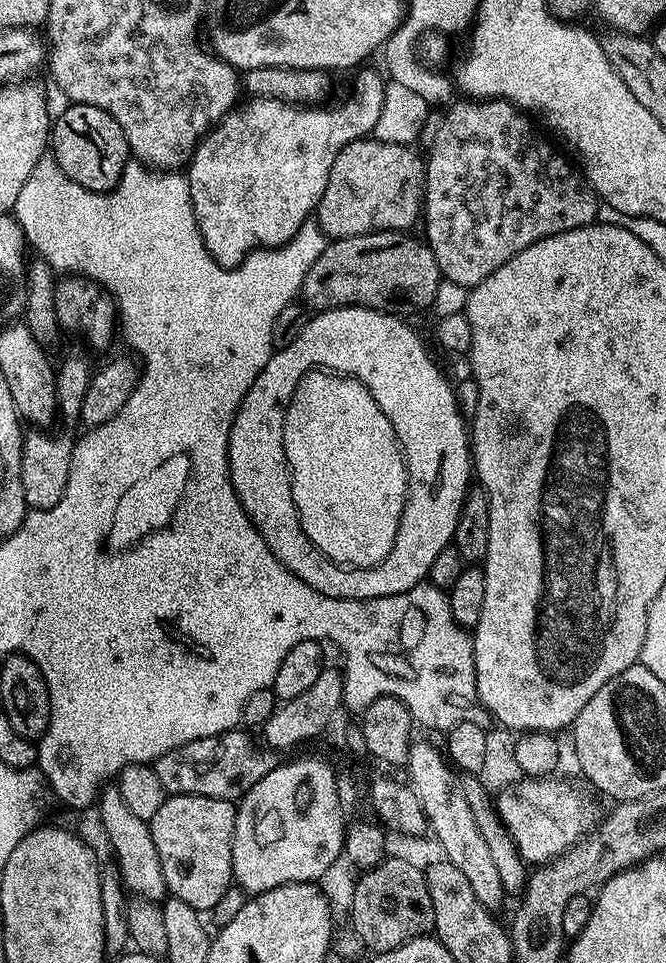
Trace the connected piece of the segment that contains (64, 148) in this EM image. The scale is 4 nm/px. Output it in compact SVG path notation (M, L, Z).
M69 103L67 107L57 120L55 117L51 125L51 155L64 175L72 179L72 183L86 186L86 190L108 192L116 187L122 178L124 167L130 163L126 134L122 126L118 126L118 122L114 122L106 110L98 110L98 106Z

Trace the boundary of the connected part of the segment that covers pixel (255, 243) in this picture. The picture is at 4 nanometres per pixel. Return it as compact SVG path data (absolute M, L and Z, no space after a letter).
M361 67L355 73L352 93L345 104L337 106L336 112L325 106L301 106L281 100L252 98L247 101L249 104L237 103L194 149L186 165L190 198L206 250L210 250L222 267L237 268L251 252L260 248L277 248L293 240L300 227L309 223L320 203L334 158L338 158L350 141L363 140L375 133L376 120L382 114L386 80L379 71L376 73L368 67Z

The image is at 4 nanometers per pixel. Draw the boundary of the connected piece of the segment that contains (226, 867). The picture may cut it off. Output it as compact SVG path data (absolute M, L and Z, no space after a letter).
M169 795L158 806L158 814L148 821L169 893L201 914L211 910L222 894L233 887L232 839L236 810L237 805L231 800Z

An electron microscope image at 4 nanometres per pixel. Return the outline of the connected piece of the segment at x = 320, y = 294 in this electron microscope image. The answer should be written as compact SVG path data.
M407 231L371 232L332 240L306 274L303 303L312 310L376 308L388 312L400 310L396 308L431 309L442 279L440 267L428 243L419 235L408 235L412 234Z

